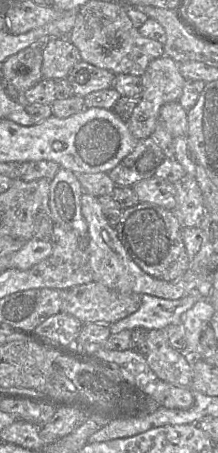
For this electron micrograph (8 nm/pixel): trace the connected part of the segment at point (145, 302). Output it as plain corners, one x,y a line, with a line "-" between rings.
193,292
177,300
142,294
140,308
131,315
110,324
111,334
138,327
149,331
165,329
172,324
181,324
182,315
201,298
199,292

